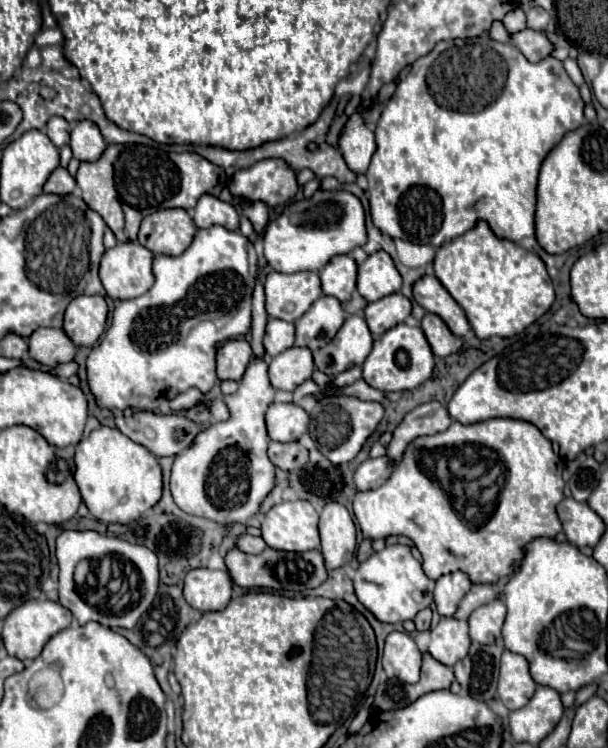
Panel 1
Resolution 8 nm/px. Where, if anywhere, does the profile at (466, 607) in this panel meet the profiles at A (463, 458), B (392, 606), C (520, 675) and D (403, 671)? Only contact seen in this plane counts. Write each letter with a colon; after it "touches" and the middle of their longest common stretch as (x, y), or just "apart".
A: touches (487, 582)
B: apart
C: apart
D: apart

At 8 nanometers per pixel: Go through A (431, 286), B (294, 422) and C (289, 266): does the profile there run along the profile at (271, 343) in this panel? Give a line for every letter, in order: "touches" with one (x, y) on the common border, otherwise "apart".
A: apart
B: apart
C: apart

